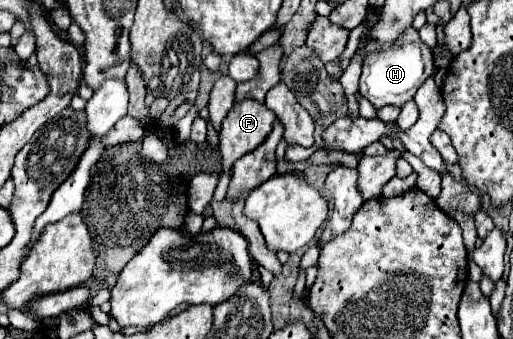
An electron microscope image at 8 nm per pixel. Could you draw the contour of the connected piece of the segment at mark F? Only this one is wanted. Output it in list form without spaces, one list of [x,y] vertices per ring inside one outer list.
[[[242,100],[228,112],[219,134],[222,168],[230,168],[240,156],[252,152],[272,130],[276,114],[256,100]]]

